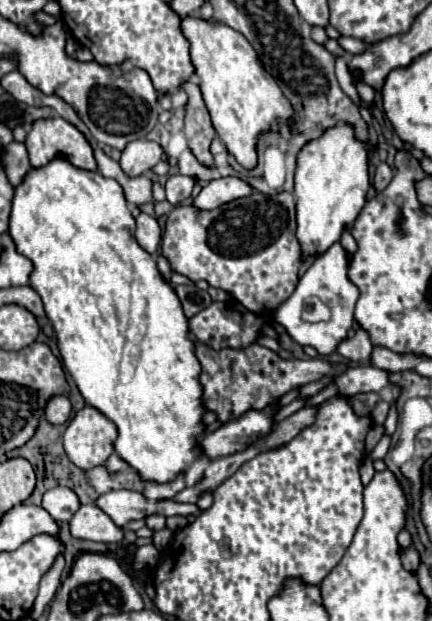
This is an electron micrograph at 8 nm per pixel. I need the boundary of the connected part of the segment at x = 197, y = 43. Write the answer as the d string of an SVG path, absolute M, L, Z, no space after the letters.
M185 16L181 30L191 44L191 60L195 74L201 78L201 92L209 108L213 128L227 152L233 154L245 170L253 170L257 166L259 136L267 130L279 128L281 120L289 126L293 124L293 108L289 100L285 100L285 94L277 88L273 76L265 72L261 60L257 60L257 52L253 52L253 46L233 28L215 20L207 22Z

